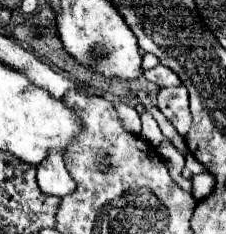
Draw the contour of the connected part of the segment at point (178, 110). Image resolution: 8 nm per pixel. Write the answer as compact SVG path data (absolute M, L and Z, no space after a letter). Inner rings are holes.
M183 84L175 86L175 88L161 88L157 94L157 108L177 128L177 132L181 136L185 136L189 132L189 128L191 128L189 94Z

